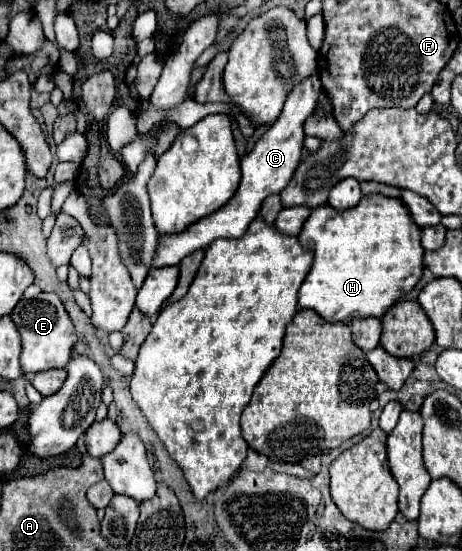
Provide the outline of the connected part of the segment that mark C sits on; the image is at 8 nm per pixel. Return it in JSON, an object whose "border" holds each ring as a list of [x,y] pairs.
{"border":[[[314,72],[308,80],[294,86],[294,90],[290,92],[290,98],[286,100],[286,106],[284,106],[280,118],[254,144],[252,152],[248,152],[240,160],[242,180],[240,180],[240,186],[238,186],[236,194],[220,210],[216,210],[214,214],[198,220],[186,232],[178,234],[178,236],[168,236],[168,238],[158,240],[156,256],[154,256],[154,266],[156,268],[176,266],[184,256],[188,256],[190,252],[194,252],[198,248],[208,248],[208,244],[212,244],[216,238],[240,238],[246,232],[248,224],[256,218],[262,200],[266,196],[280,194],[288,186],[288,182],[292,180],[294,170],[298,168],[298,164],[302,160],[304,138],[306,138],[304,122],[308,120],[308,116],[312,116],[312,112],[318,104],[320,92],[322,92],[322,84],[320,84],[320,78],[318,78],[318,72]]]}

